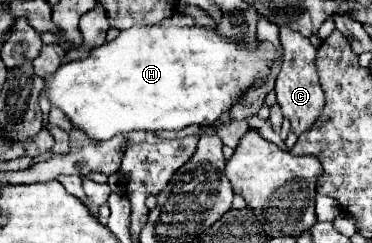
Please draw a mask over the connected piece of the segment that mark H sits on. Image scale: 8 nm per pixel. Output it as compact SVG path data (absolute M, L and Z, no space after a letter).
M134 26L122 30L116 40L90 50L88 58L60 64L54 74L44 78L46 98L52 106L62 110L76 130L82 130L90 140L110 140L114 134L128 134L138 130L162 132L182 130L190 124L212 124L232 106L238 92L248 90L258 76L268 74L270 62L276 60L272 44L248 50L224 40L216 30L206 28L164 28L164 26Z

